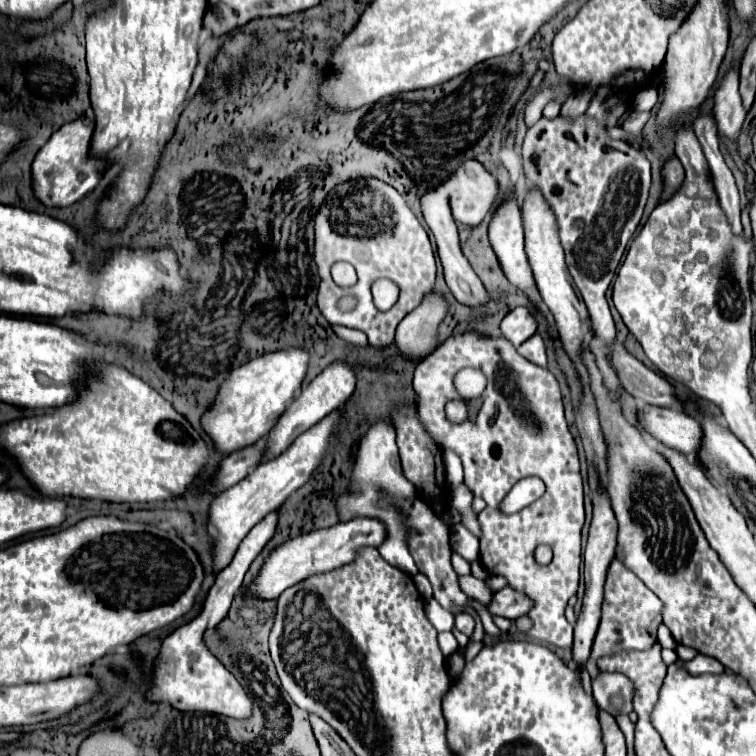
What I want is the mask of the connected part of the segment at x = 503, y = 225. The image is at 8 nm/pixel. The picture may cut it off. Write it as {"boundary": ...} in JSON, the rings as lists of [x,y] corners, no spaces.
{"boundary":[[[516,198],[506,200],[506,202],[498,208],[498,212],[494,214],[494,218],[492,218],[492,222],[490,222],[490,234],[488,234],[488,236],[490,236],[490,244],[492,244],[492,248],[494,248],[496,256],[498,256],[498,260],[500,260],[500,266],[502,266],[506,278],[508,278],[514,286],[518,286],[522,292],[526,292],[526,296],[532,300],[532,304],[536,306],[536,310],[538,310],[540,314],[548,316],[548,310],[546,310],[546,306],[544,306],[544,302],[542,302],[542,298],[540,298],[540,294],[538,294],[538,290],[536,290],[536,286],[534,286],[532,270],[530,270],[528,260],[526,260],[522,216],[520,216],[520,208],[518,208],[518,204],[516,204]]]}

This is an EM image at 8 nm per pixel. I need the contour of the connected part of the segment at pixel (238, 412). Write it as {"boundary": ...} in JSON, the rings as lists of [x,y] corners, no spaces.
{"boundary":[[[288,346],[284,350],[260,354],[244,366],[232,370],[230,376],[222,382],[214,406],[204,414],[202,422],[204,430],[210,434],[218,450],[230,454],[264,438],[272,430],[276,420],[284,414],[286,406],[300,394],[308,362],[308,350]]]}

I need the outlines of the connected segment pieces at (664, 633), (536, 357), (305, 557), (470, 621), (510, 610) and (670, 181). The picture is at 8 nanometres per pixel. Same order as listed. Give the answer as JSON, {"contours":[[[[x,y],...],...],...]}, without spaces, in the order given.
{"contours":[[[[662,624],[660,628],[658,628],[658,642],[660,642],[660,646],[662,648],[670,648],[670,650],[676,650],[676,642],[674,642],[674,638],[672,638],[672,634],[668,632],[668,628]]],[[[540,334],[530,336],[530,338],[518,348],[518,352],[520,352],[524,358],[528,358],[530,362],[538,364],[538,366],[546,366],[546,364],[548,364],[546,342],[544,342],[544,338],[542,338]]],[[[354,518],[348,522],[338,522],[336,526],[326,530],[314,530],[304,536],[292,538],[270,554],[258,578],[252,582],[250,592],[258,598],[274,600],[286,588],[298,584],[300,580],[306,580],[308,576],[316,574],[326,574],[344,564],[350,564],[352,560],[356,560],[360,548],[380,548],[384,540],[386,540],[386,526],[376,518]]],[[[464,612],[464,614],[458,614],[458,616],[456,616],[456,624],[454,624],[454,626],[456,626],[460,632],[464,632],[466,636],[472,636],[476,622],[474,622],[474,616],[472,616],[472,614]]],[[[506,586],[492,596],[492,600],[486,608],[488,608],[490,616],[502,616],[508,620],[516,620],[532,608],[532,602],[524,594]]],[[[672,158],[672,160],[664,166],[664,178],[666,178],[666,190],[664,190],[664,194],[662,194],[662,202],[668,200],[668,198],[680,188],[680,184],[682,184],[682,180],[684,180],[684,168],[682,168],[682,164],[680,164],[678,158]]]]}

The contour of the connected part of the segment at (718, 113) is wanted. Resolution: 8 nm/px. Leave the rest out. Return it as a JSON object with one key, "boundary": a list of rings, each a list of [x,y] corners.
{"boundary":[[[730,70],[716,92],[714,116],[718,122],[718,132],[730,142],[738,144],[738,136],[746,118],[742,100],[738,94],[738,70]]]}

